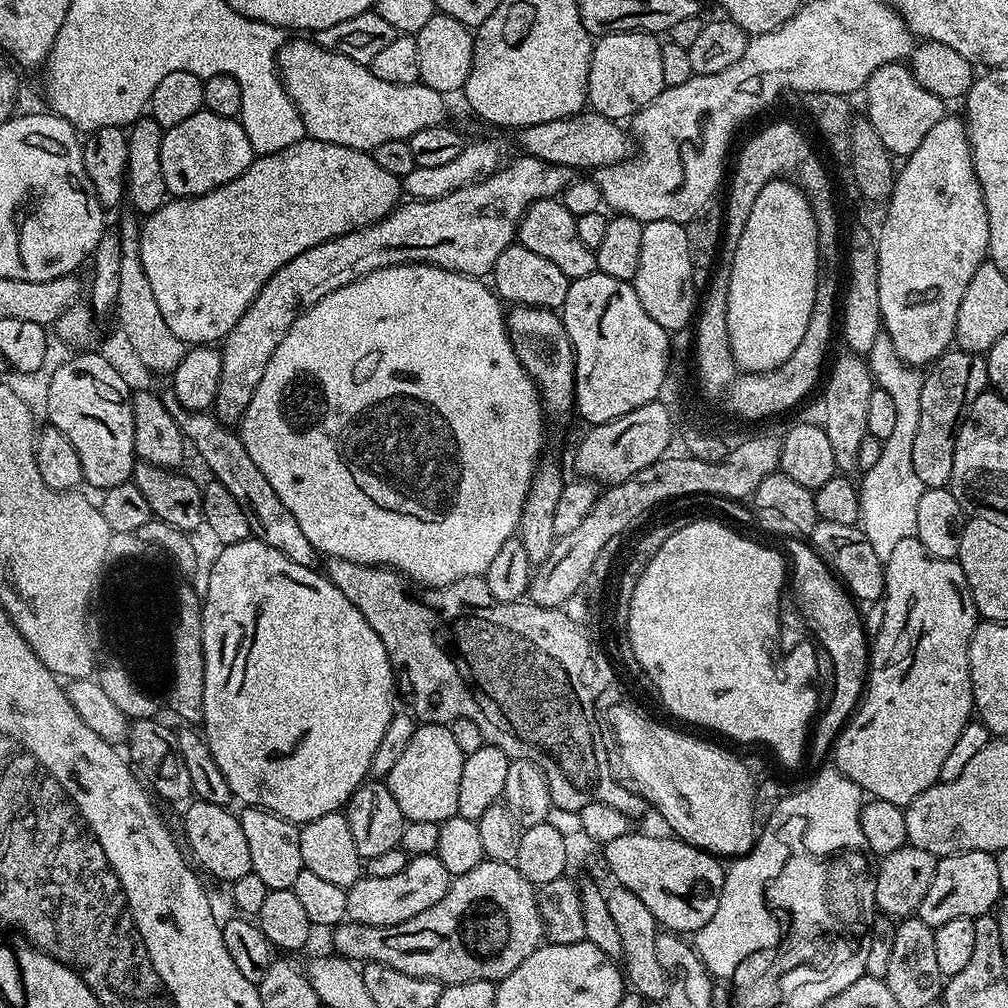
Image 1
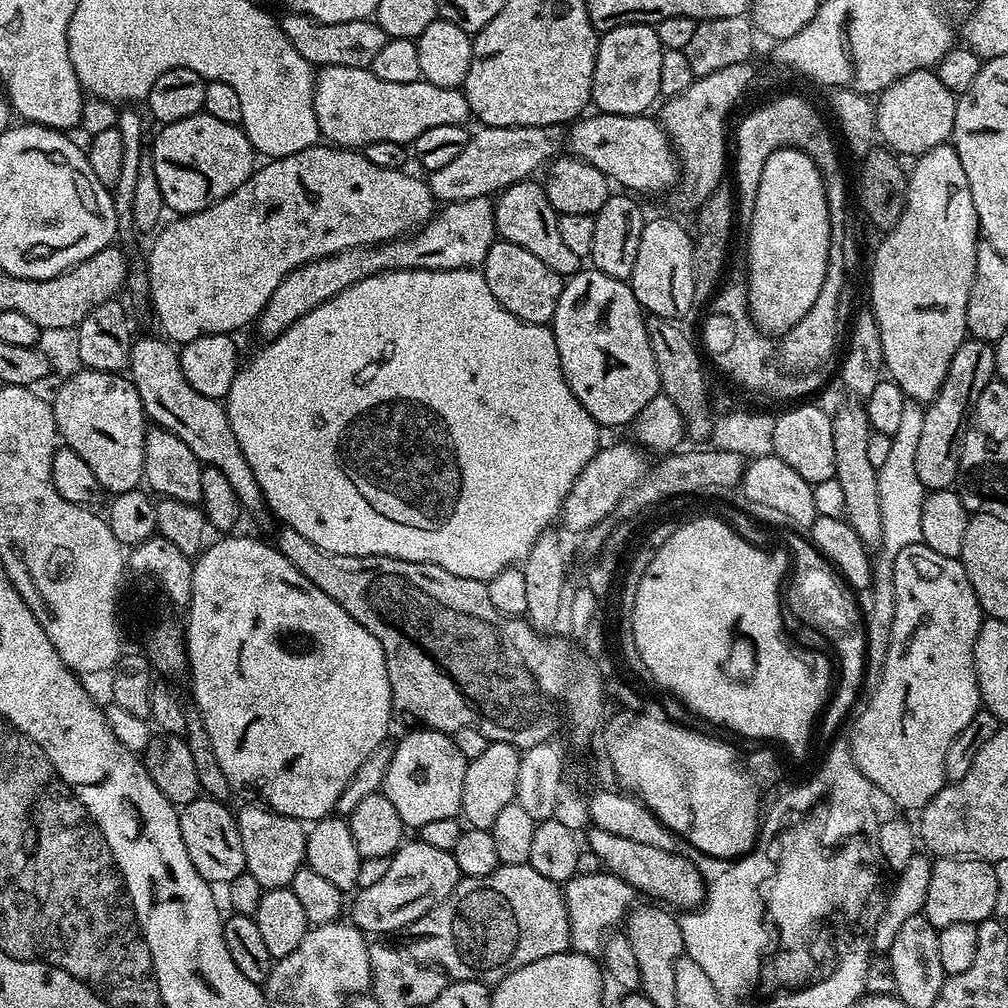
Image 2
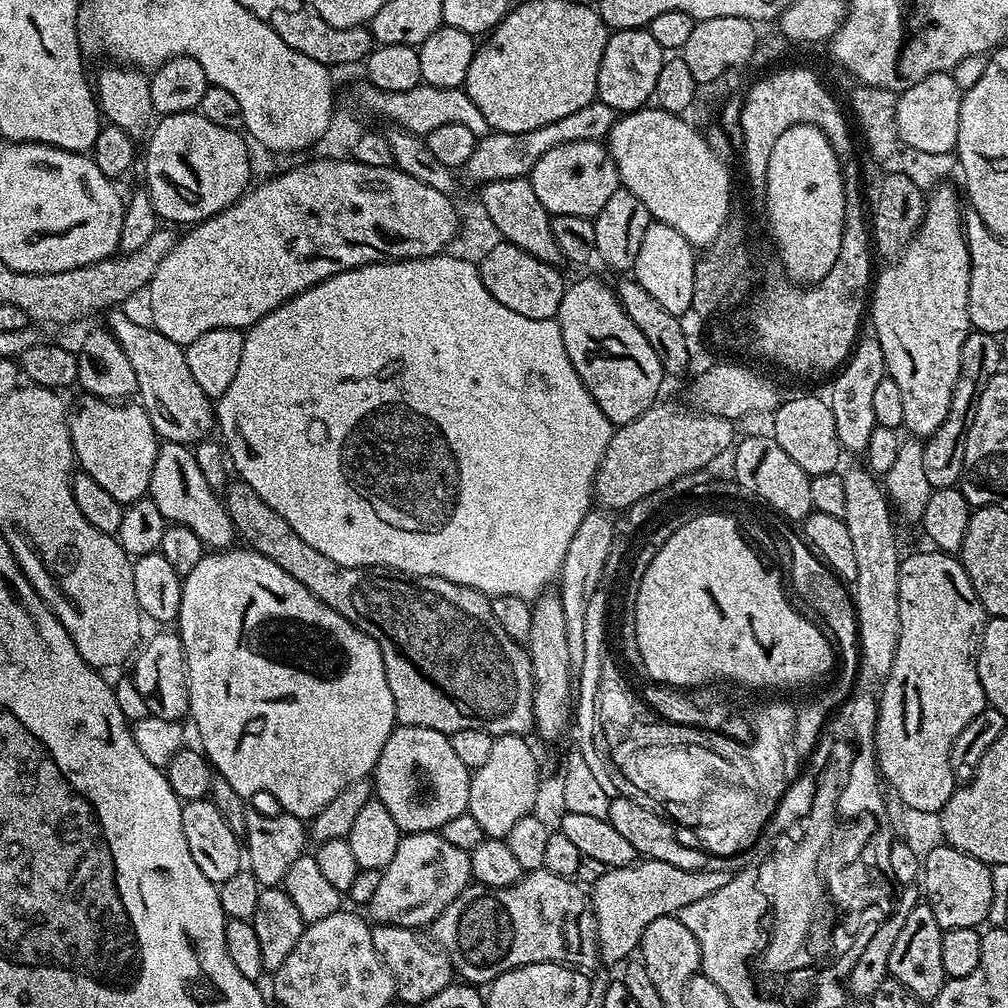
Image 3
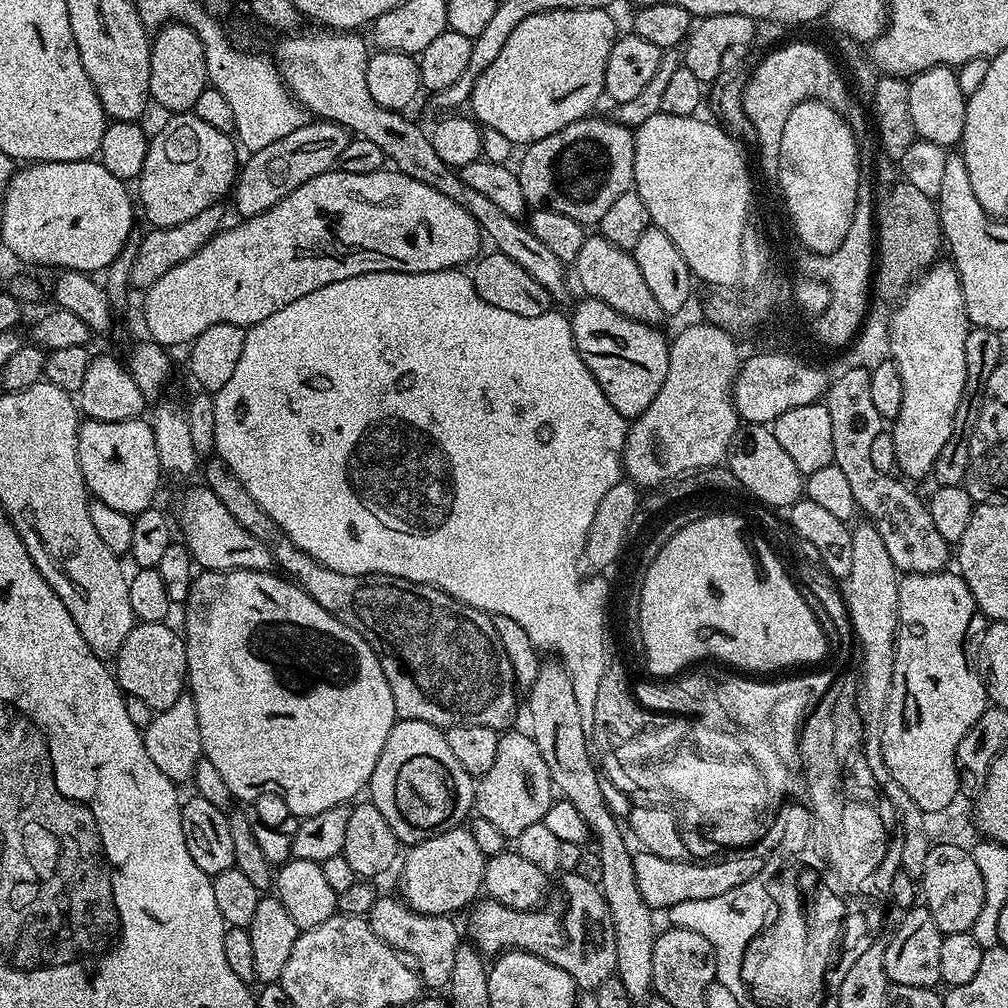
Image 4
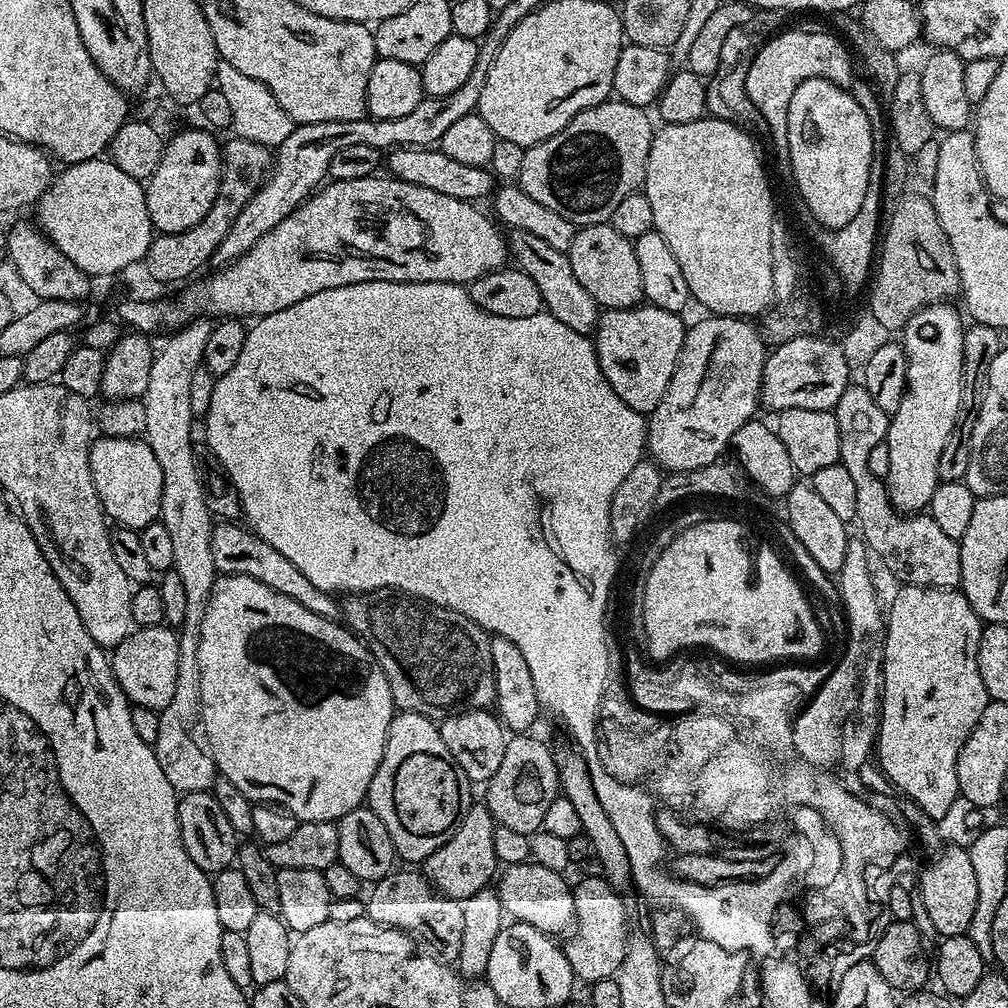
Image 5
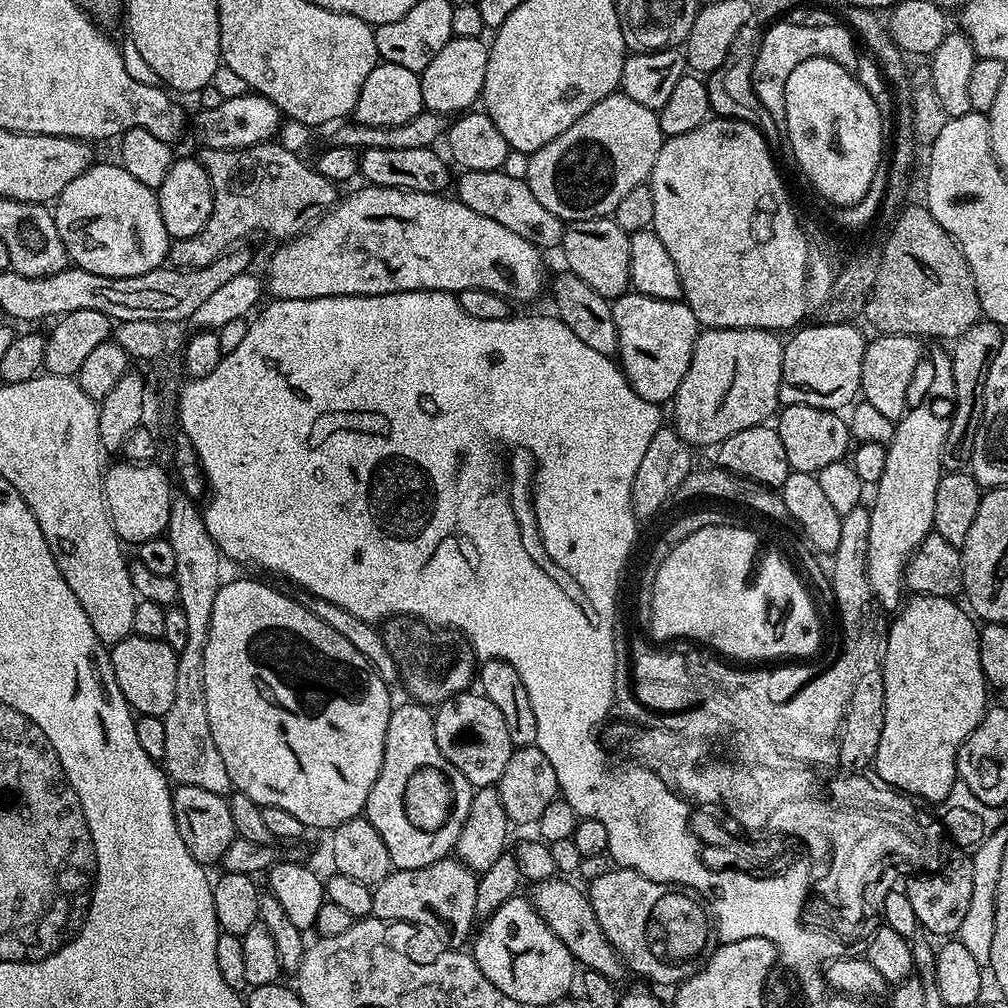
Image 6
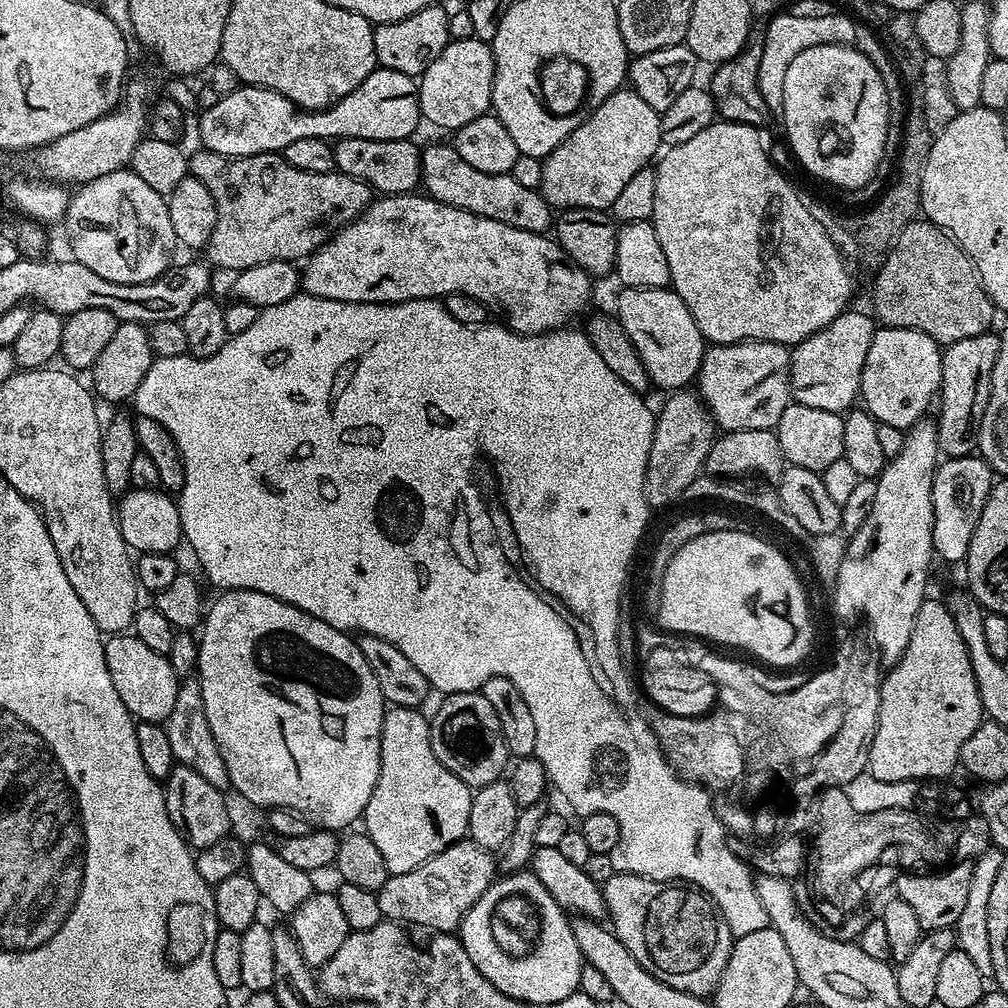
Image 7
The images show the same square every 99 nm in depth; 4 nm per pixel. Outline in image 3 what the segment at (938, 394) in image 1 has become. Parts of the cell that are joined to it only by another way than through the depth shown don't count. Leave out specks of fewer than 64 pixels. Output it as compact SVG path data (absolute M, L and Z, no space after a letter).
M969 331L962 346L962 362L958 366L958 382L954 386L954 398L950 398L950 410L946 410L946 420L933 436L923 441L922 463L926 479L933 490L959 485L962 474L962 458L968 427L972 425L972 413L976 403L990 378L1001 371L1000 343L997 337L988 332Z

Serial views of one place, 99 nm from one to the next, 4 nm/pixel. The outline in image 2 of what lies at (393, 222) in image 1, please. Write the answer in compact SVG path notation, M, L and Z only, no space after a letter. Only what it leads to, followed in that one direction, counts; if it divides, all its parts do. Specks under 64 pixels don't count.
M486 196L449 203L441 207L441 212L439 209L423 228L399 240L389 240L386 244L372 244L369 248L342 250L321 260L311 260L309 264L286 274L286 278L278 282L278 290L270 294L270 302L266 302L258 317L261 334L264 338L280 336L298 318L310 314L310 310L342 294L342 290L354 286L354 282L362 278L411 268L454 270L483 265L490 246L498 238L492 205L493 201Z

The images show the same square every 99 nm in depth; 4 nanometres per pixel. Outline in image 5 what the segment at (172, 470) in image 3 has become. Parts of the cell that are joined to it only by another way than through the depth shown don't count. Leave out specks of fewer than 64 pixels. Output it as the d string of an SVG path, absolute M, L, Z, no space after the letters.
M220 522L212 529L212 554L214 556L214 566L217 573L229 576L249 576L266 586L270 590L278 590L278 594L286 594L286 598L294 598L301 606L306 606L306 610L311 610L314 614L322 614L322 618L339 621L342 616L342 604L333 593L326 590L318 590L290 558L278 554L270 542L266 542L261 536L247 527L236 522Z

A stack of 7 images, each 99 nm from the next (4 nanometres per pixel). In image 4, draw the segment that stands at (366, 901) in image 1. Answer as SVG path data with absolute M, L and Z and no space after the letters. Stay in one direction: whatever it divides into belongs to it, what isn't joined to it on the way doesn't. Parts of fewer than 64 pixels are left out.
M467 827L440 832L411 845L405 852L408 853L405 856L403 853L402 863L399 865L401 868L398 892L404 903L414 911L425 912L431 916L456 914L459 908L467 909L481 895L486 858L482 850L478 850L474 834Z

